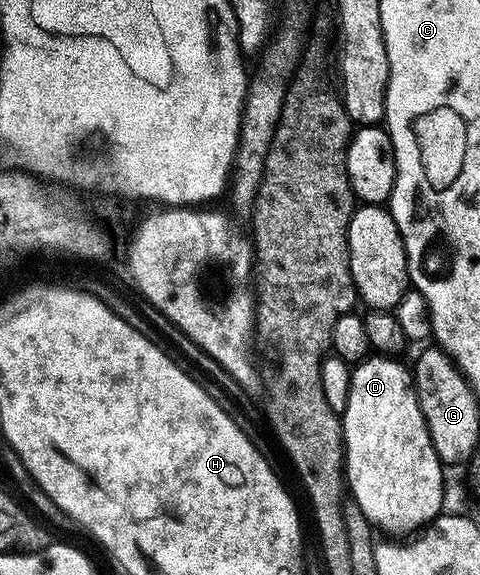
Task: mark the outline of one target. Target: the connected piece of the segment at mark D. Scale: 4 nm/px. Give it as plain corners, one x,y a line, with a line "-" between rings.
370,356
357,363
350,371
348,408
340,416
342,419
342,436
344,439
344,478
348,483
349,497
360,508
360,512
364,512
364,516
370,521
371,526
377,528
379,531
387,530
390,533
387,535
390,536
406,536
398,534
406,534
409,530
414,529
414,531
417,531
419,528
425,527
431,520
437,518
439,514
443,513
442,470
444,470
444,464
436,456
436,448
432,448
428,424
424,420
424,412
420,412
420,404
414,391
414,380
411,371
407,367
405,370
400,363
394,361
398,360
390,356

